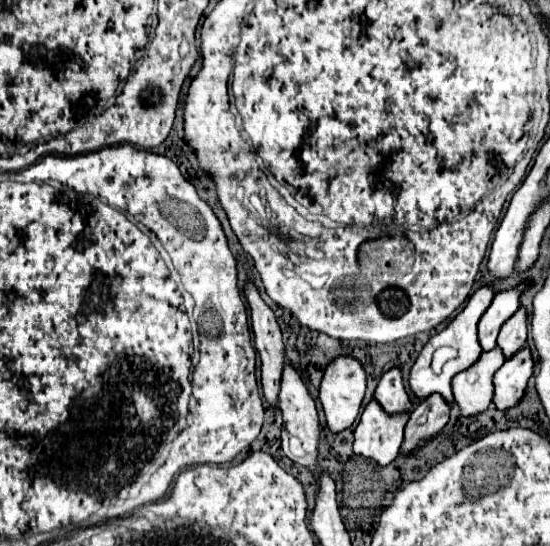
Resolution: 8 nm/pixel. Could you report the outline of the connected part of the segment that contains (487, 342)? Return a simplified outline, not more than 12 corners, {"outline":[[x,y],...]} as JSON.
{"outline":[[500,292],[478,324],[482,352],[496,346],[502,324],[518,310],[520,292]]}

